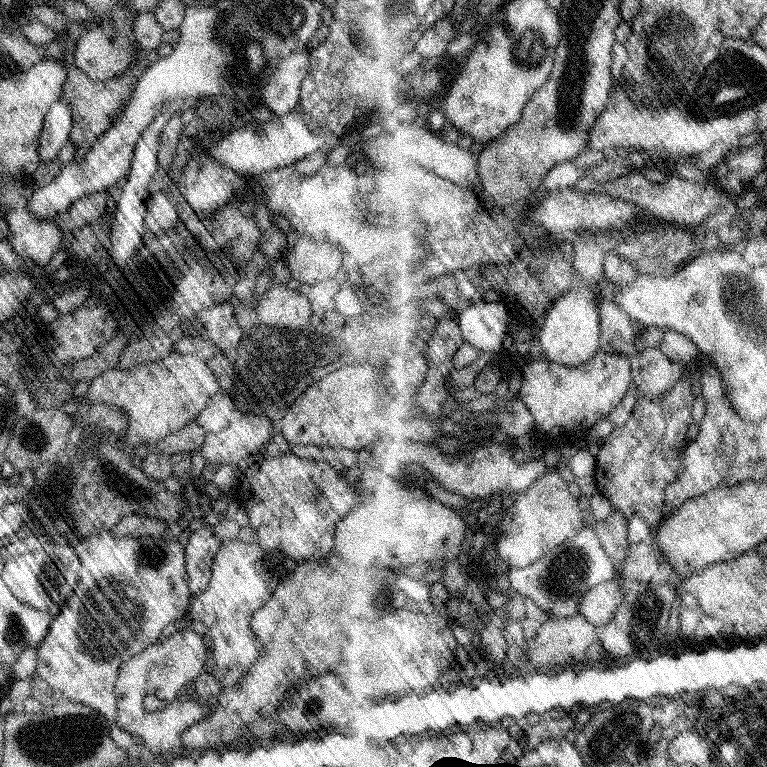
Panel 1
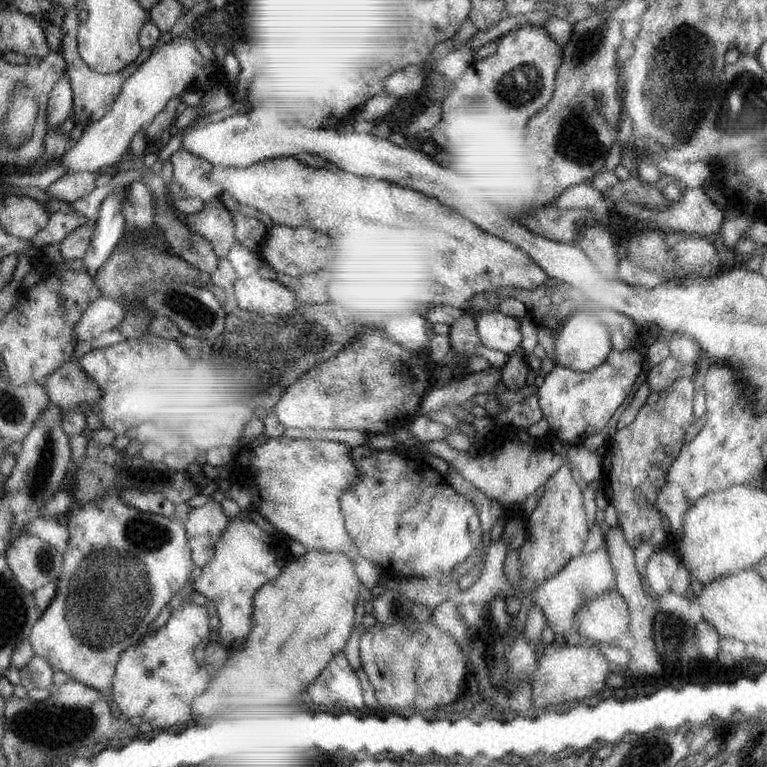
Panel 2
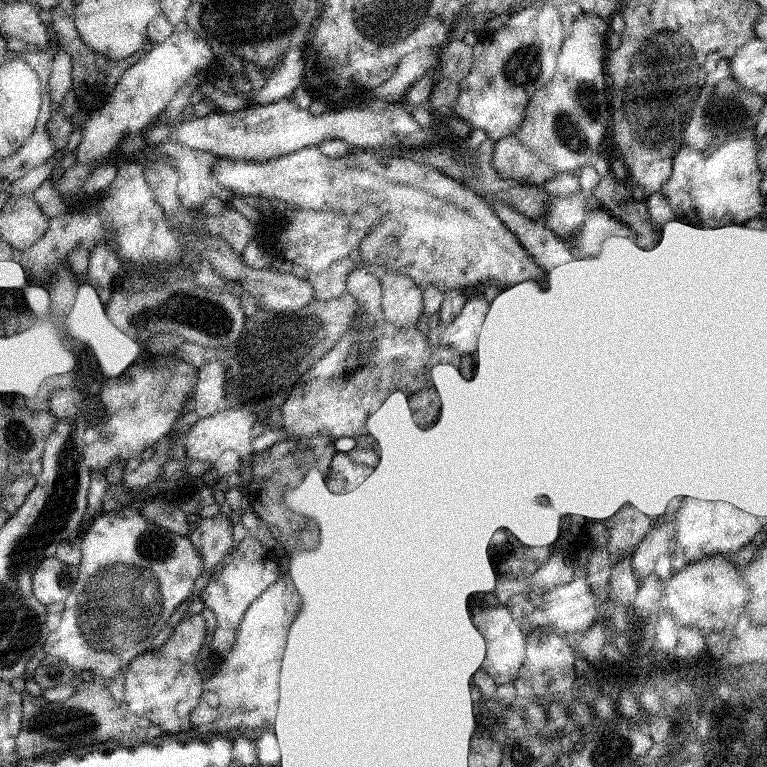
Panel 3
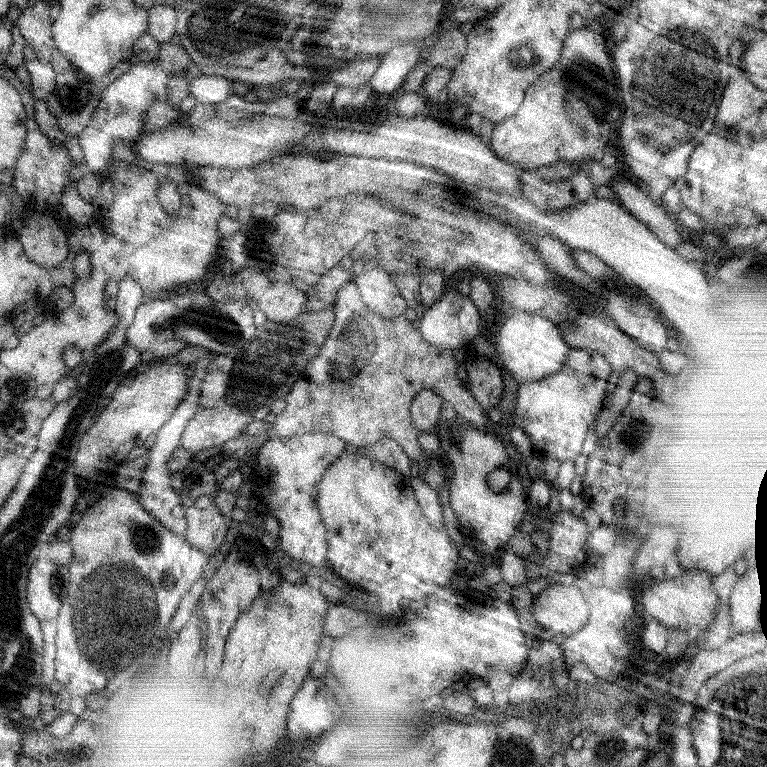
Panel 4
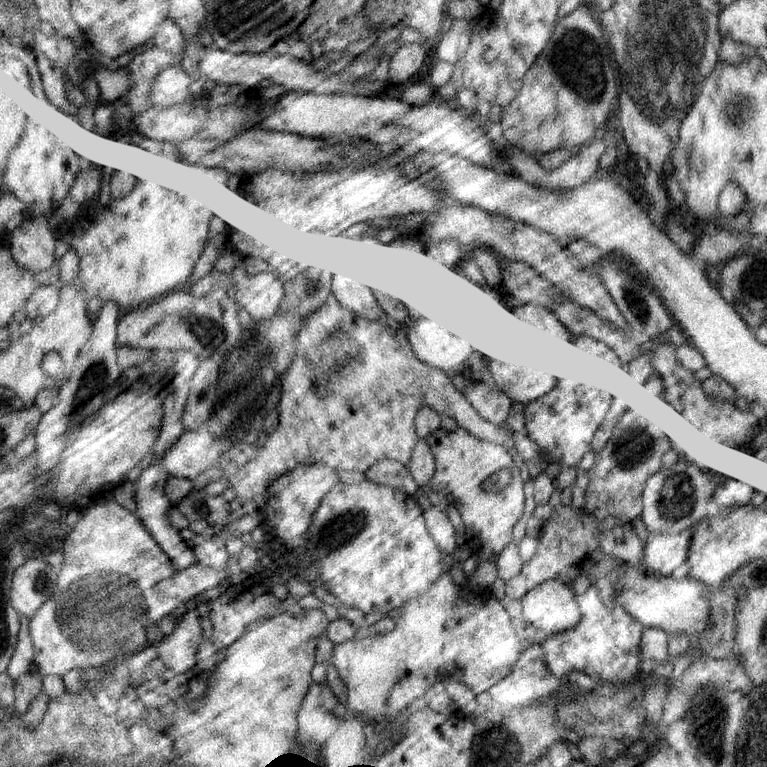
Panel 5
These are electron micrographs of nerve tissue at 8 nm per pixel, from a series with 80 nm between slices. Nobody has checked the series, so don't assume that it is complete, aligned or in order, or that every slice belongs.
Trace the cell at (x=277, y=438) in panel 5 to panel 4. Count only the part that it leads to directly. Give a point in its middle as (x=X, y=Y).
(x=377, y=402)

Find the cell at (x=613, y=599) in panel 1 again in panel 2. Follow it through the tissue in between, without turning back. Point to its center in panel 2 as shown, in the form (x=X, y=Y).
(x=604, y=620)

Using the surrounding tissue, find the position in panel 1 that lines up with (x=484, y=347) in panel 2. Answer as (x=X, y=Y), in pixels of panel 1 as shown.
(x=460, y=339)

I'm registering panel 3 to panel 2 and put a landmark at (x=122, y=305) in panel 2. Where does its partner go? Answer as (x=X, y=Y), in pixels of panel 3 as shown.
(x=131, y=320)

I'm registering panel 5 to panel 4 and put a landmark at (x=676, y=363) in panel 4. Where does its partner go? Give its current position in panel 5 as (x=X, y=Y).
(x=687, y=364)

